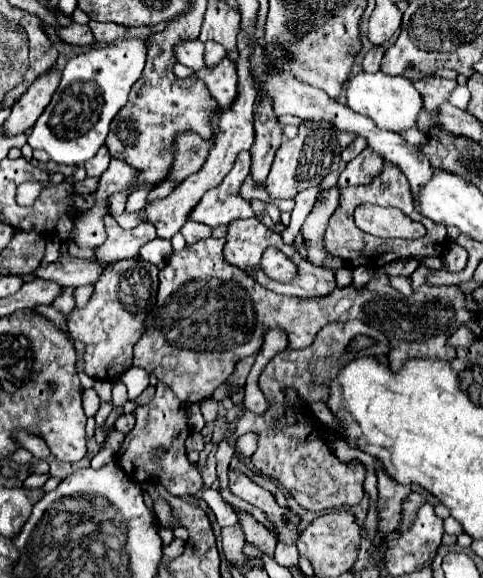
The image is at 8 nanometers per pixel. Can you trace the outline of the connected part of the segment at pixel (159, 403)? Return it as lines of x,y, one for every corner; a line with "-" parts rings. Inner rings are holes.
159,382
153,400
145,406
137,408
135,414
137,414
137,424
125,436
123,446
117,452
117,464
123,468
123,472
135,482
157,480
173,496
195,496
195,494
199,494
203,488
203,480
201,480
197,466
193,466
187,460
187,452
185,452
185,440
191,434
189,424
187,424
185,404
181,400
177,400
177,396
-
159,446
167,448
167,456
161,460
153,460
153,450

